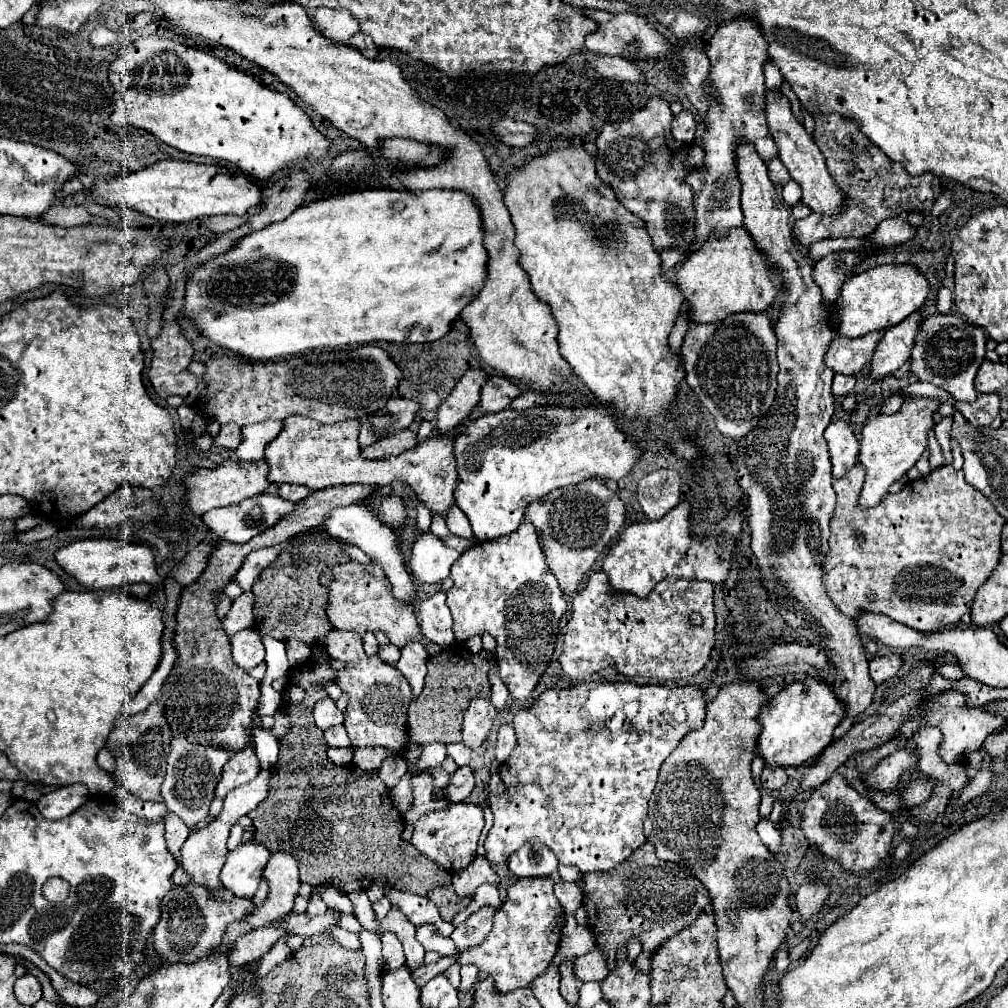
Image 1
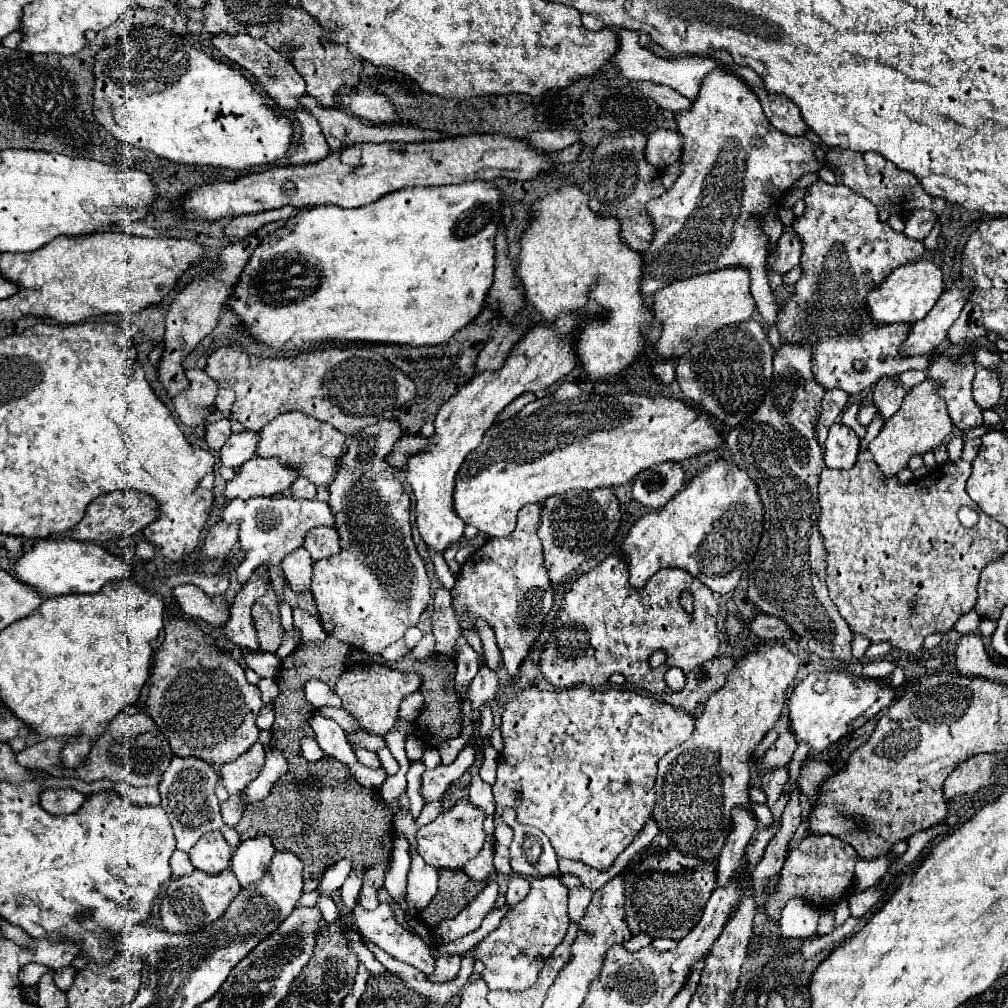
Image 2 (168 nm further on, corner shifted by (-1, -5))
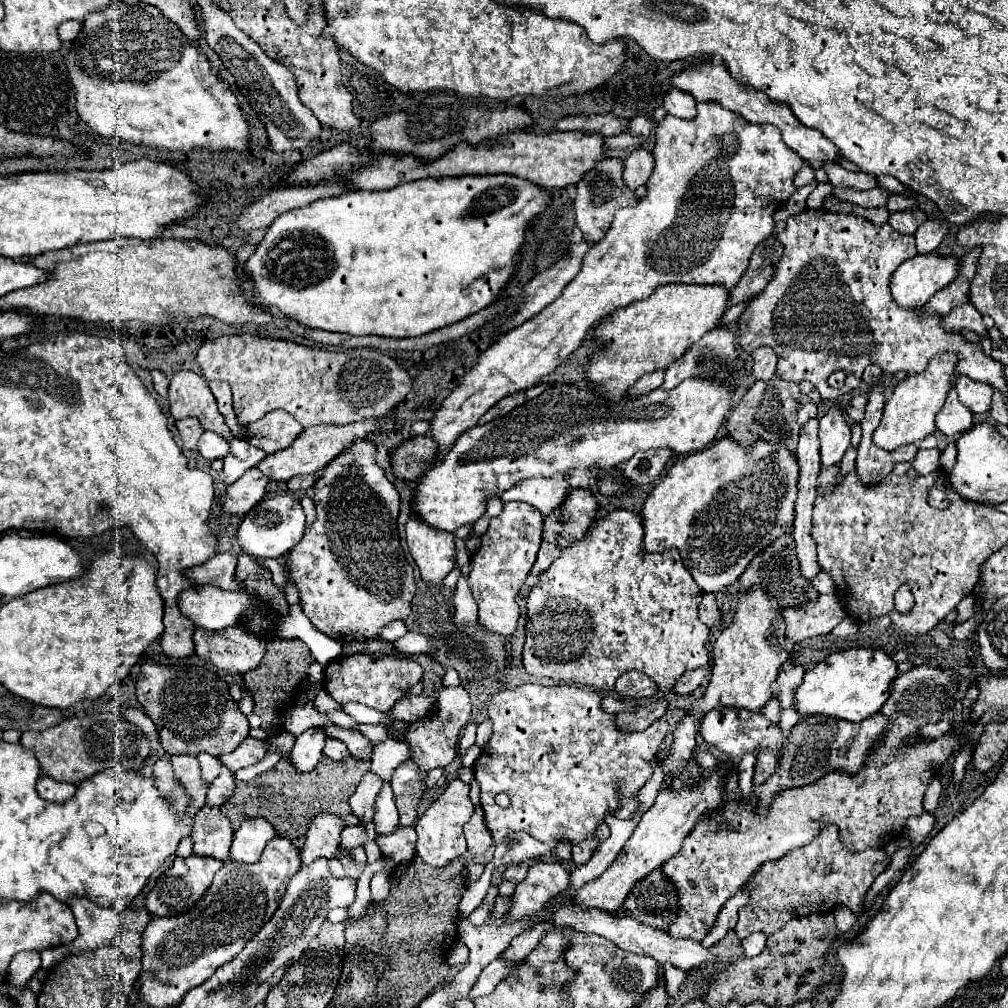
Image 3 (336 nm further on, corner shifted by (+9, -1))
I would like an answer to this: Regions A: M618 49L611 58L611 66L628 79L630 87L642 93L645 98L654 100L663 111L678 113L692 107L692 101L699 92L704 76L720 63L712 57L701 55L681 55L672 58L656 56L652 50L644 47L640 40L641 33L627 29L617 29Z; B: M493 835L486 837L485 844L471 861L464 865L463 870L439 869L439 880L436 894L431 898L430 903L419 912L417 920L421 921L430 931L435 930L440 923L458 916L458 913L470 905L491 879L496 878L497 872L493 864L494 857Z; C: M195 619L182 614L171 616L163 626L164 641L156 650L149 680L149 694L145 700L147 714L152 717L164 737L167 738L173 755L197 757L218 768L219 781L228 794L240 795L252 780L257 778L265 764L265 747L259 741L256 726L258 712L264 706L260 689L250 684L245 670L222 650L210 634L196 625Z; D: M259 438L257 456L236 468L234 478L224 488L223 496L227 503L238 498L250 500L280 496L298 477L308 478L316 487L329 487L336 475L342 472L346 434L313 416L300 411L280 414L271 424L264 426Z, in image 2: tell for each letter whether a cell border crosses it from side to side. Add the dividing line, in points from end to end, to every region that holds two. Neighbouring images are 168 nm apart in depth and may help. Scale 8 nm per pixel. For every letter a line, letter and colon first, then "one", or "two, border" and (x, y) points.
A: two, border (629, 81), (646, 80), (668, 85), (691, 101)
B: two, border (463, 870), (473, 881), (485, 880), (487, 882)
C: two, border (258, 741), (238, 757), (226, 761), (217, 767)
D: two, border (257, 456), (275, 457), (282, 465), (290, 467), (299, 476)

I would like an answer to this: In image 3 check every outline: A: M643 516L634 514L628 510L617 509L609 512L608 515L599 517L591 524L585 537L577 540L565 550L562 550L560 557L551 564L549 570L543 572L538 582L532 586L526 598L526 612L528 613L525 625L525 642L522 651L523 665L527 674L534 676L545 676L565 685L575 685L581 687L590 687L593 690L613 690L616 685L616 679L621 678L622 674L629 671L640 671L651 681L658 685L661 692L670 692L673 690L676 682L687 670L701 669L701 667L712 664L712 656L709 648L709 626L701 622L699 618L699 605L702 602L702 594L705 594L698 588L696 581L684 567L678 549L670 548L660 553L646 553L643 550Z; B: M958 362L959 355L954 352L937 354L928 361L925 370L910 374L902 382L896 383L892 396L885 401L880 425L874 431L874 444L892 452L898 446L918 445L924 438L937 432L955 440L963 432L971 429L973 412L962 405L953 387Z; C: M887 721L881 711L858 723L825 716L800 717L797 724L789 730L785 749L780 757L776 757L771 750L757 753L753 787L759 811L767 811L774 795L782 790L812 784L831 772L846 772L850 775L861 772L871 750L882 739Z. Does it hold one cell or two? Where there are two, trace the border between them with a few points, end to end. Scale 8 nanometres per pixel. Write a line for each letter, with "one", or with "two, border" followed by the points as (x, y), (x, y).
A: one
B: two, border (953, 387), (947, 392), (943, 406), (935, 415), (934, 425), (938, 431)
C: two, border (779, 757), (773, 772), (763, 782), (754, 785)

